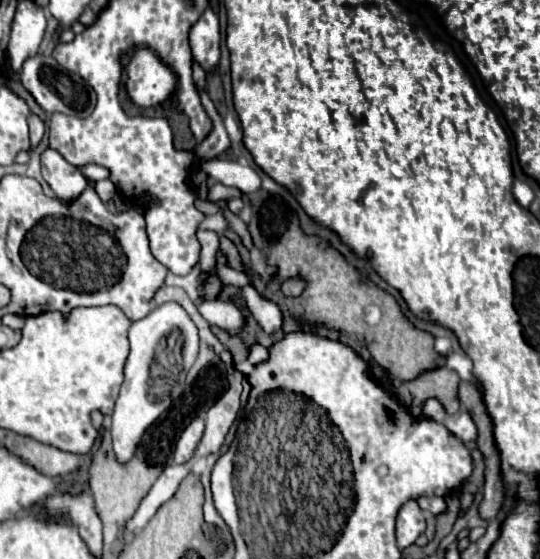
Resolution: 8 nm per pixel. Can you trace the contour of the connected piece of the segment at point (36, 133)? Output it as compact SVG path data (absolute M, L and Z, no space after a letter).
M31 116L29 118L29 130L31 130L31 150L35 150L43 138L43 134L45 134L45 126L37 116Z

